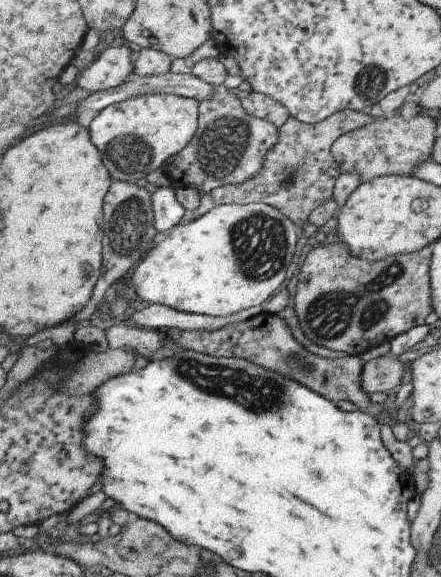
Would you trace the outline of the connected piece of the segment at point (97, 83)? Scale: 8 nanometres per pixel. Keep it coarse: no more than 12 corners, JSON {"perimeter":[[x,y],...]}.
{"perimeter":[[105,49],[79,76],[94,94],[125,83],[137,51]]}

